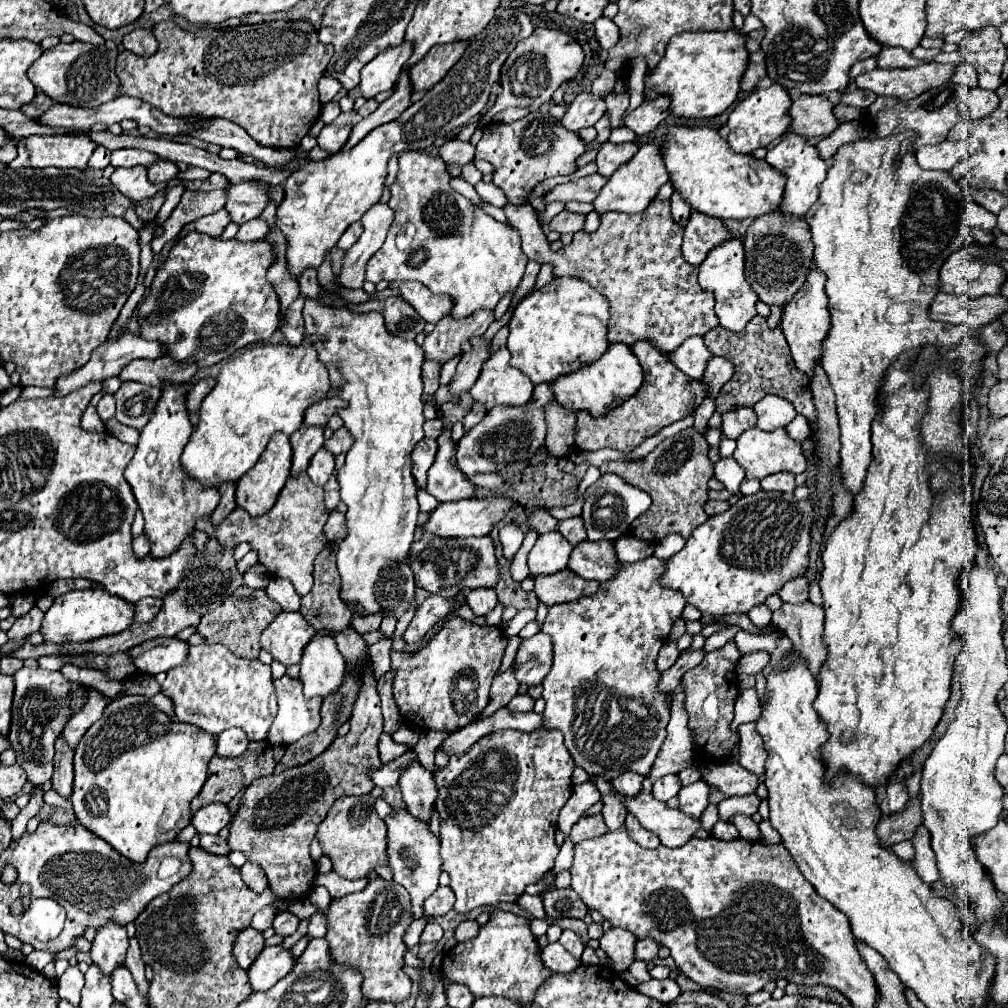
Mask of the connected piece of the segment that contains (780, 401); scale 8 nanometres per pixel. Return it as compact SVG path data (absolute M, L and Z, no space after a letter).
M768 394L760 402L756 402L754 412L758 416L756 426L760 430L786 428L790 424L790 420L794 420L794 416L796 416L794 406L788 400L774 396L774 394Z

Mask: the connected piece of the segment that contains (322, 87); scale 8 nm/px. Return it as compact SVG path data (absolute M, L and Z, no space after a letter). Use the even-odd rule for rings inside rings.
M322 76L320 78L320 82L318 82L318 92L320 92L320 102L330 102L336 94L338 94L338 90L340 90L342 86L338 84L338 80L334 80L332 76Z

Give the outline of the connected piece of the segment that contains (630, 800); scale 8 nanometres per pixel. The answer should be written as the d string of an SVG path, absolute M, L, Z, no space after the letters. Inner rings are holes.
M592 776L590 780L592 780L592 784L598 788L600 794L604 794L604 796L618 796L618 798L626 804L626 810L628 810L630 814L634 814L636 820L638 820L646 830L654 832L654 834L660 838L660 842L662 842L664 846L668 846L668 848L678 848L678 846L686 844L686 842L694 836L694 832L700 828L700 822L698 822L698 820L686 816L686 814L680 812L680 810L670 810L664 802L656 800L654 794L652 794L652 782L650 782L648 778L644 780L642 792L640 792L638 796L622 796L620 792L616 792L616 790L612 788L610 780L602 780L602 776Z

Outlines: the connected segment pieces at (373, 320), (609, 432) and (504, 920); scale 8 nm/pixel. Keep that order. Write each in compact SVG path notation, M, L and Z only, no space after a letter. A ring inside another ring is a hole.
M336 282L336 290L326 290L326 288L320 288L320 294L316 298L306 298L304 302L304 310L302 310L302 316L304 316L304 336L324 336L324 340L316 340L314 342L314 348L320 356L320 362L324 362L324 366L328 368L330 372L330 380L332 380L332 388L338 390L336 396L340 400L344 400L348 406L346 408L340 408L338 416L344 420L344 426L350 430L352 434L352 448L348 450L346 454L346 464L336 472L336 480L340 484L340 498L342 502L348 506L346 510L346 528L348 528L348 534L346 538L340 542L338 546L338 554L336 554L336 566L338 566L338 574L340 574L340 596L344 602L348 602L350 606L354 606L358 612L362 614L386 614L386 616L394 616L394 618L402 618L408 610L410 610L410 602L414 600L414 590L416 590L416 580L414 580L414 570L410 568L410 548L414 544L414 534L416 534L416 528L418 528L418 500L416 500L416 480L414 480L414 474L412 474L412 450L416 446L418 440L424 438L424 432L422 432L422 424L424 424L424 416L422 416L422 364L424 364L424 350L422 346L418 346L414 340L402 340L394 334L390 334L386 330L386 324L382 320L382 314L380 312L366 312L366 314L360 314L360 312L354 312L350 306L334 306L334 304L326 304L326 300L342 300L340 296L340 290L342 286Z
M640 340L632 346L632 352L636 354L642 370L644 370L644 382L640 390L626 400L622 406L616 406L608 410L604 416L592 416L590 412L576 412L576 434L574 434L574 448L576 450L600 450L600 448L614 448L620 452L630 452L636 446L640 446L646 438L658 434L662 428L686 418L694 408L700 406L700 402L706 398L706 386L698 380L690 380L686 374L682 374L666 354L658 352L648 342Z
M502 910L490 914L488 924L480 926L474 940L456 944L452 950L448 950L440 970L448 980L468 986L474 998L502 996L514 998L522 1006L532 1004L538 986L552 974L540 958L540 946L530 932L530 922Z

